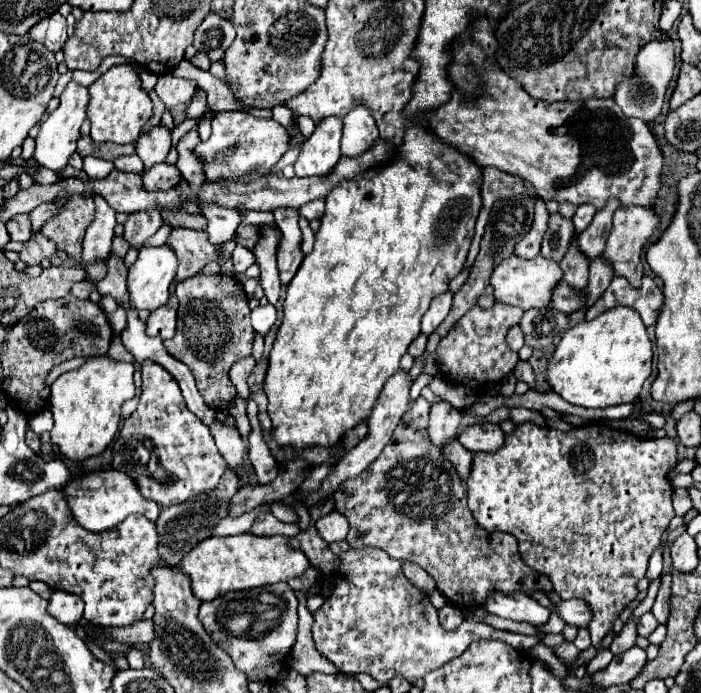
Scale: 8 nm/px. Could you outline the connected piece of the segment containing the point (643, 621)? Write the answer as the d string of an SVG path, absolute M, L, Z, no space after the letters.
M646 612L646 614L640 618L640 622L638 622L638 636L648 638L648 636L654 632L656 626L658 626L658 622L656 622L656 618L652 616L652 612Z

